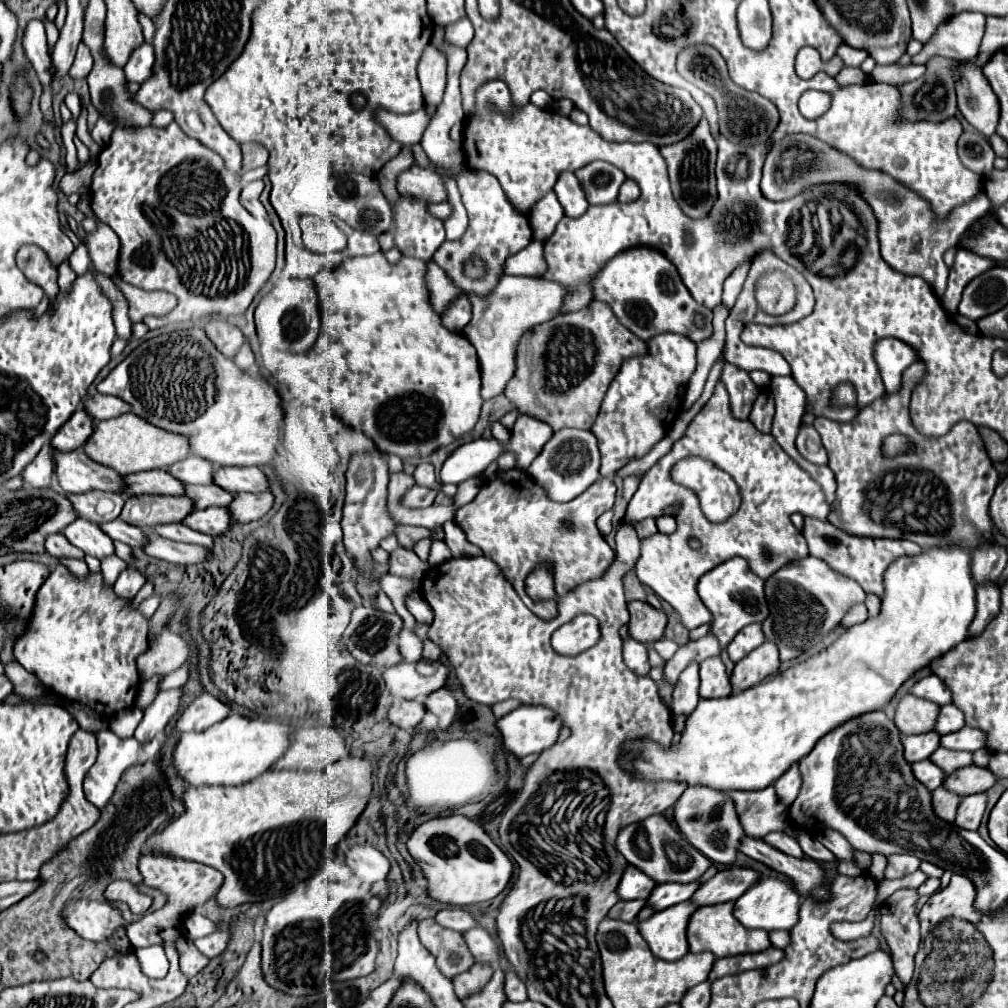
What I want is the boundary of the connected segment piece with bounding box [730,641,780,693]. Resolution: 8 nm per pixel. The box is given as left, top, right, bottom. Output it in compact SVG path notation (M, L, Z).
M770 641L762 643L748 657L744 657L742 661L736 663L736 667L730 675L732 693L758 685L762 679L778 673L778 667L780 667L778 649L774 649L774 645L770 645Z

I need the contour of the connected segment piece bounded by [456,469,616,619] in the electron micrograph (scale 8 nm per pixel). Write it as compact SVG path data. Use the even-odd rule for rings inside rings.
M498 469L496 479L488 479L474 501L456 511L456 523L466 533L468 541L478 545L486 557L498 561L506 579L512 581L520 599L542 619L556 613L554 601L532 601L524 591L524 579L536 563L554 565L554 589L558 595L568 593L582 581L600 577L614 559L612 547L596 527L596 519L612 509L616 499L616 485L610 477L600 477L580 497L568 503L548 499L546 491L520 469ZM568 523L568 525L566 525Z

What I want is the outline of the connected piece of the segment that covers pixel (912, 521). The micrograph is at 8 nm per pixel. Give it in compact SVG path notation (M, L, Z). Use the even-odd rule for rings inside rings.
M920 361L912 363L902 377L902 389L892 395L884 395L866 407L862 407L856 417L848 423L832 421L826 417L814 419L814 429L822 437L822 445L828 453L828 467L834 471L838 481L838 497L832 503L830 523L838 529L856 537L886 537L886 539L910 539L920 547L952 547L958 545L964 551L974 551L980 545L994 543L992 519L988 515L988 503L998 485L998 473L984 449L984 441L978 427L970 421L958 421L942 437L926 437L918 433L910 419L910 393L914 385L924 377L926 367ZM890 433L908 433L908 437L918 445L918 453L902 455L896 459L884 459L880 453L882 439Z

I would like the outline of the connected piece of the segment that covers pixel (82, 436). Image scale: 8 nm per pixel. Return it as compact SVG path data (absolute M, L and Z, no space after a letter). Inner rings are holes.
M78 409L52 437L52 447L58 451L74 451L88 441L92 431L94 419L84 409Z

